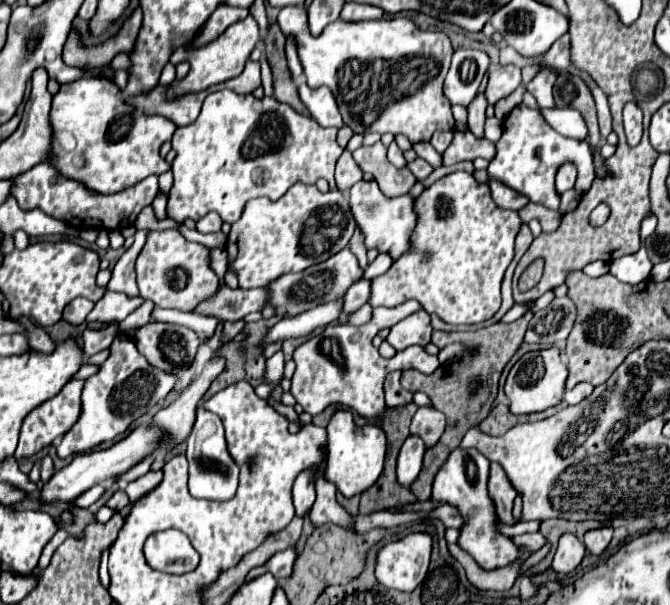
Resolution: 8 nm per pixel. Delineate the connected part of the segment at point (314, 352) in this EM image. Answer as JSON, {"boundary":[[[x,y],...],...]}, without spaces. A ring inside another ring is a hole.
{"boundary":[[[409,300],[397,308],[375,308],[373,320],[365,326],[351,326],[351,324],[329,324],[321,336],[315,336],[303,342],[293,360],[297,364],[291,394],[303,406],[305,412],[311,416],[321,414],[327,406],[345,406],[355,410],[359,416],[367,418],[373,426],[383,428],[385,416],[385,396],[383,384],[385,376],[395,370],[419,370],[421,374],[433,374],[439,368],[437,356],[428,354],[421,346],[410,346],[396,353],[392,360],[385,360],[379,350],[373,346],[373,336],[385,328],[393,326],[395,322],[411,316],[411,312],[419,312],[421,306],[417,300]]]}

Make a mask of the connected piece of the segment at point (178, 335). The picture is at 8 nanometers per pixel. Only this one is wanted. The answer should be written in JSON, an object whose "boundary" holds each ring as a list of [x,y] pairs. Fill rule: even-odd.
{"boundary":[[[149,322],[135,332],[135,344],[151,366],[175,372],[193,362],[201,340],[187,326]]]}

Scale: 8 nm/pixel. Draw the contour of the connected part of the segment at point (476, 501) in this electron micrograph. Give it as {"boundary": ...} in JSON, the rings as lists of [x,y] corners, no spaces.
{"boundary":[[[453,450],[449,460],[441,466],[433,482],[433,500],[447,502],[457,508],[463,516],[463,526],[459,534],[459,546],[473,556],[473,560],[483,570],[497,570],[513,564],[525,554],[525,546],[517,546],[509,536],[503,536],[497,526],[501,524],[493,500],[489,500],[489,460],[477,450]]]}

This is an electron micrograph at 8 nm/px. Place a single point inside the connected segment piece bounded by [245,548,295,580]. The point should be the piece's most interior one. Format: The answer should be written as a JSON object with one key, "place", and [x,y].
{"place":[280,565]}

